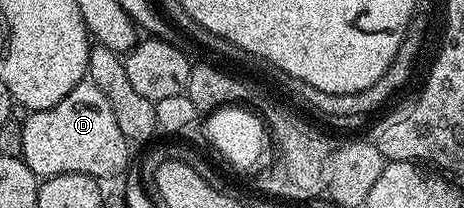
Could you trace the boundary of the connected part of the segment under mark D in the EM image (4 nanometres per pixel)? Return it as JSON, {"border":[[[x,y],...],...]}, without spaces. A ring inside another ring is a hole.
{"border":[[[83,80],[73,87],[61,103],[48,109],[37,109],[30,114],[23,127],[23,161],[31,168],[36,177],[46,179],[80,173],[96,179],[115,177],[124,172],[129,164],[127,149],[129,143],[125,135],[121,135],[121,127],[117,127],[117,119],[113,115],[113,107],[109,107],[109,99],[97,91],[90,80]]]}

